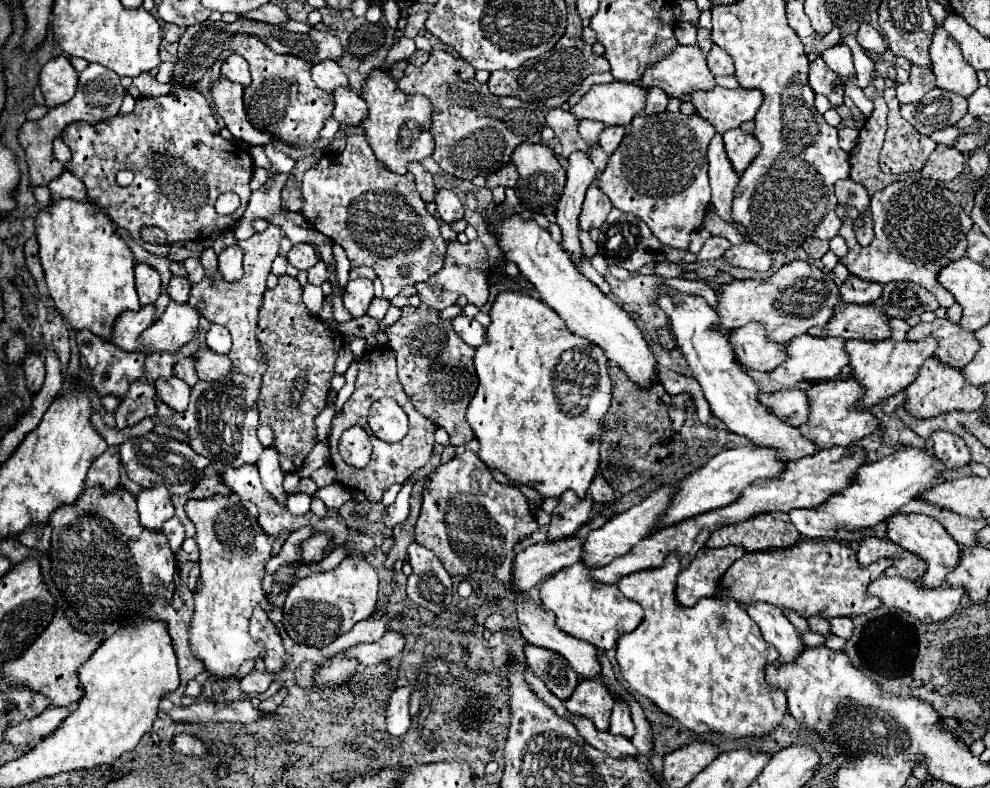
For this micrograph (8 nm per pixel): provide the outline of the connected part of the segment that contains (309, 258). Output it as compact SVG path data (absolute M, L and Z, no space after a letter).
M294 244L288 252L288 264L292 264L298 270L310 270L318 260L320 258L310 244Z

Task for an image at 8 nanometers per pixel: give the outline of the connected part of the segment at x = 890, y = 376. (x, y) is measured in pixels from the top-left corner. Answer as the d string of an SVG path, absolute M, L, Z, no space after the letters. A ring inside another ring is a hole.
M926 338L920 342L894 342L894 340L882 340L878 344L864 344L864 340L846 340L844 350L850 356L850 368L854 380L864 388L864 394L858 402L860 408L870 408L878 402L882 402L888 396L894 396L896 392L904 390L916 376L920 364L928 360L936 350L936 340Z

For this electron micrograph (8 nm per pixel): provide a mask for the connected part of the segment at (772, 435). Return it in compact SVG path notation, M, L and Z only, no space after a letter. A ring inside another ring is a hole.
M682 292L674 296L660 296L660 308L664 308L664 312L670 316L670 330L688 366L692 368L694 378L700 382L704 396L712 408L712 414L718 416L730 432L738 436L746 436L756 446L772 448L776 452L776 458L782 462L792 462L816 454L818 450L816 444L800 438L800 432L796 432L796 428L784 424L782 420L776 420L776 416L772 416L758 402L760 388L746 374L746 370L740 368L740 364L736 364L726 332L710 330L712 324L716 322L716 312L706 304L704 298L682 294Z

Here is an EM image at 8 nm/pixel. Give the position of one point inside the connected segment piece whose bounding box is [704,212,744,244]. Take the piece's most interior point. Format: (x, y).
(714, 224)

